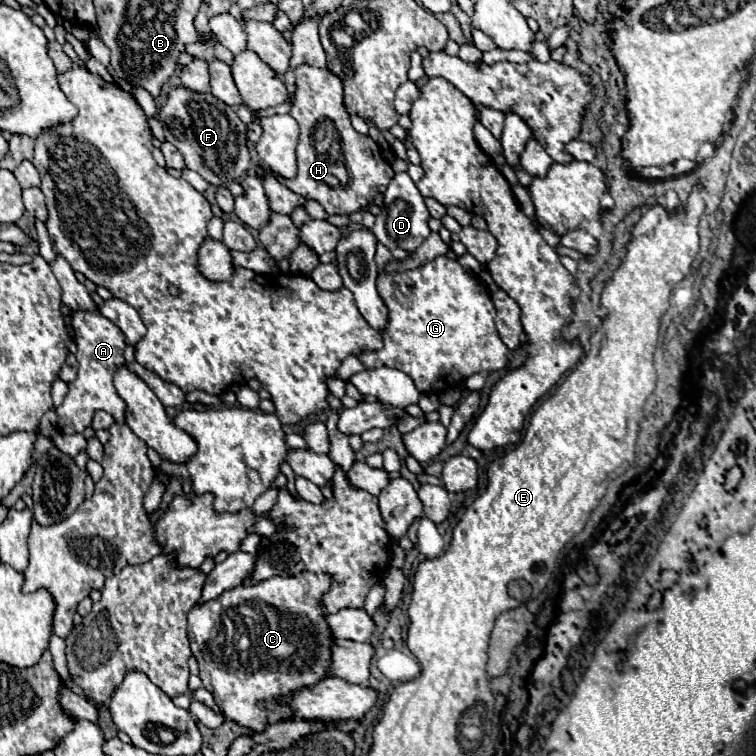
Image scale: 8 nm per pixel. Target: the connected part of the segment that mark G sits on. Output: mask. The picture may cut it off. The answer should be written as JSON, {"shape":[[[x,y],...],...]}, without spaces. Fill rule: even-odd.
{"shape":[[[436,256],[434,260],[412,268],[404,272],[392,272],[386,274],[382,272],[376,280],[376,288],[384,304],[388,306],[390,312],[390,322],[388,328],[382,332],[384,338],[384,348],[378,352],[364,352],[360,354],[360,360],[366,368],[378,368],[378,366],[388,366],[388,368],[398,368],[406,372],[414,384],[418,386],[420,392],[432,392],[432,390],[448,390],[454,384],[460,384],[468,376],[476,372],[492,372],[492,370],[502,370],[508,366],[508,348],[500,340],[496,326],[494,326],[494,316],[496,308],[490,300],[488,288],[478,280],[474,272],[466,272],[458,260],[450,260],[446,256]]]}

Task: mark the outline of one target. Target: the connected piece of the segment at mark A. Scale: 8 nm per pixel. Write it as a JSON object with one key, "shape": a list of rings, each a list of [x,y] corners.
{"shape":[[[74,312],[72,314],[72,328],[76,334],[76,344],[78,344],[78,376],[74,382],[68,386],[68,394],[64,402],[56,408],[58,412],[58,424],[62,424],[62,432],[74,434],[74,432],[84,432],[92,424],[92,416],[98,410],[104,410],[112,414],[116,424],[126,424],[126,404],[120,398],[120,394],[114,388],[114,372],[126,364],[124,360],[124,332],[116,324],[112,324],[108,318],[104,318],[98,312]]]}

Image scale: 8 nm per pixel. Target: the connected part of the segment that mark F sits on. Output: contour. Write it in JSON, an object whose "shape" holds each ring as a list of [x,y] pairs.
{"shape":[[[174,88],[158,112],[158,120],[166,130],[166,140],[182,152],[186,168],[198,172],[212,186],[228,186],[232,180],[240,180],[248,170],[246,124],[236,116],[236,108],[216,100],[216,96]]]}

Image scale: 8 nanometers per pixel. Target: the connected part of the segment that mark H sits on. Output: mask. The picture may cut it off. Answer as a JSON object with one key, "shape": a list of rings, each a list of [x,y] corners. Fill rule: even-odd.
{"shape":[[[302,64],[296,74],[296,102],[290,108],[290,116],[300,126],[300,142],[296,148],[298,174],[292,180],[276,176],[292,192],[318,200],[328,214],[352,214],[360,206],[366,206],[378,192],[384,192],[390,184],[394,170],[384,160],[380,146],[370,136],[358,134],[342,104],[342,82],[326,68],[314,68]],[[320,126],[322,148],[316,148],[316,130]]]}

